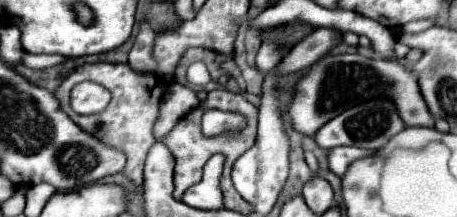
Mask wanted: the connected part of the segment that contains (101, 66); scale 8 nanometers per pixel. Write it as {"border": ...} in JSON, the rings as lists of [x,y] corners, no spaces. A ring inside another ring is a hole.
{"border":[[[96,61],[96,63],[84,63],[76,67],[54,91],[54,97],[60,101],[62,111],[78,125],[82,131],[94,135],[108,147],[114,147],[126,155],[126,167],[124,167],[124,177],[128,177],[136,187],[142,185],[142,169],[144,169],[144,159],[150,151],[150,147],[156,143],[154,137],[154,123],[160,115],[160,99],[166,95],[168,81],[162,75],[154,73],[138,73],[134,71],[128,63],[106,63],[106,61]],[[80,81],[94,81],[102,87],[106,87],[112,93],[110,105],[96,115],[78,115],[70,107],[70,91],[76,83]],[[144,81],[154,81],[154,91],[144,83]]]}

